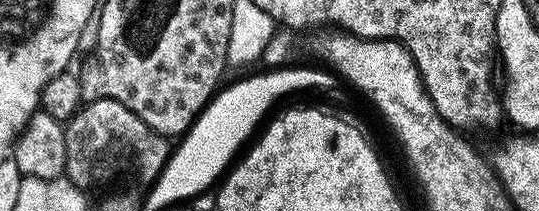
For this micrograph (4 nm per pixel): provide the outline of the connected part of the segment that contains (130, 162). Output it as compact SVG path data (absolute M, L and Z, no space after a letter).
M94 99L86 102L81 110L64 124L65 144L67 145L67 165L65 175L69 182L82 191L92 192L92 187L109 187L120 179L138 179L141 183L152 185L157 182L161 171L167 166L171 154L170 140L147 125L131 109L119 105L114 99Z

